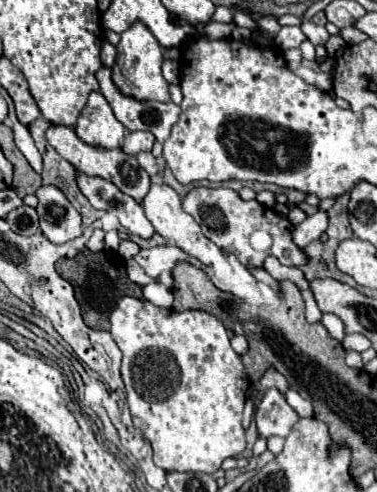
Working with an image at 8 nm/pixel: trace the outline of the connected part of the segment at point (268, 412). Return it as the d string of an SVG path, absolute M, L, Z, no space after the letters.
M270 389L256 409L256 427L260 437L286 437L298 421L298 413L286 403L284 395L276 389Z

